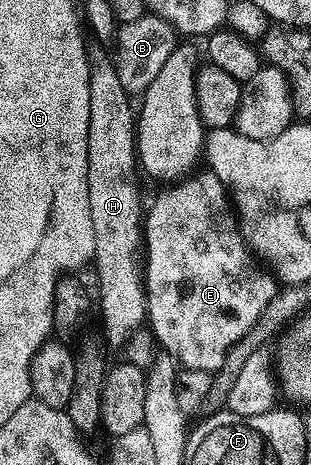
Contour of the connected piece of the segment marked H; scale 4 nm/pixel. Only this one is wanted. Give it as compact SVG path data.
M100 41L87 47L89 53L89 84L91 85L91 121L87 129L87 197L91 201L91 226L95 229L95 253L92 262L97 263L97 291L101 294L101 323L105 326L103 339L110 348L124 348L133 331L147 319L145 305L145 280L143 263L139 256L143 251L143 207L141 191L137 188L139 160L137 158L137 125L135 107L131 97L119 81L119 73L110 48Z

